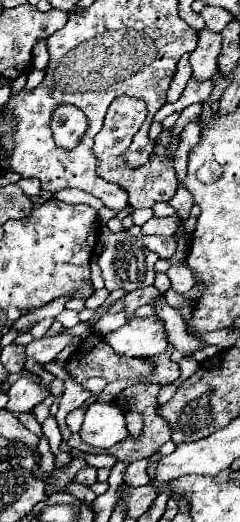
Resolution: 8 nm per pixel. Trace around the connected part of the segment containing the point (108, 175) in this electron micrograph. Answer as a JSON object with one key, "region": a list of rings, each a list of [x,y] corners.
{"region":[[[116,97],[110,103],[110,109],[104,117],[104,127],[102,131],[96,135],[96,145],[94,145],[94,155],[98,159],[98,177],[108,179],[114,185],[120,185],[126,193],[128,193],[128,205],[132,209],[142,209],[142,207],[152,207],[158,201],[170,201],[172,195],[178,189],[178,179],[176,179],[176,171],[172,161],[166,157],[166,151],[172,143],[172,128],[161,132],[154,147],[154,153],[150,157],[150,161],[138,169],[132,169],[124,163],[124,153],[132,143],[134,133],[140,129],[146,119],[147,107],[134,99],[134,97]]]}

